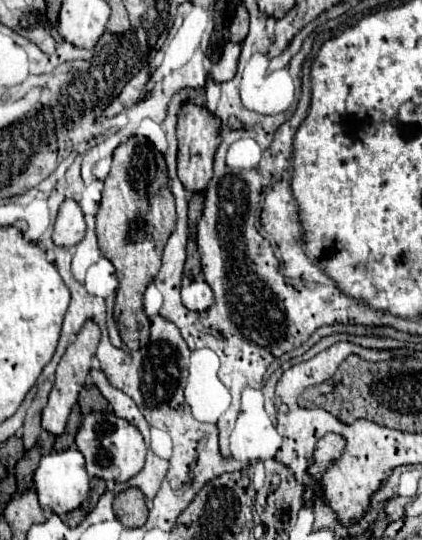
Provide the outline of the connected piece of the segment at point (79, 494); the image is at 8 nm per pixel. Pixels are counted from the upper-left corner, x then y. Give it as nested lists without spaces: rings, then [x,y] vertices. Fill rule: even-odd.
[[[79,449],[51,451],[43,455],[33,479],[35,479],[35,489],[39,493],[41,507],[49,507],[57,515],[77,509],[89,495],[89,475],[85,471],[85,457]]]

